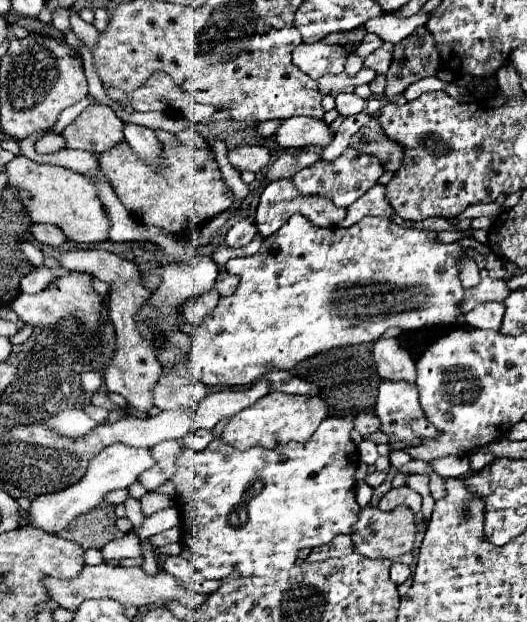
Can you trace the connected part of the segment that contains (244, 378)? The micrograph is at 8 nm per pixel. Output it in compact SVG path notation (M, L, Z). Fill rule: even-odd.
M292 215L274 235L270 235L262 243L262 247L258 249L256 255L234 257L224 265L224 269L228 273L234 273L240 277L240 285L236 287L236 291L230 297L220 297L220 303L206 315L206 319L198 325L198 329L194 329L194 347L190 351L186 371L160 373L158 383L166 385L166 387L182 387L182 385L194 383L194 381L204 383L204 385L226 385L226 387L252 385L254 381L258 381L262 375L266 375L272 369L288 371L296 363L300 363L312 355L318 355L322 351L328 351L334 347L344 347L344 345L358 345L358 343L376 341L390 327L400 327L400 329L410 331L410 329L420 329L420 327L430 327L430 325L456 323L462 319L458 303L464 295L464 287L460 283L460 259L466 255L468 255L468 251L460 243L440 243L436 231L406 229L406 227L396 225L394 221L390 221L386 217L364 217L360 223L348 227L348 229L342 229L342 227L324 229L324 227L316 227L314 223L310 223L304 215Z

